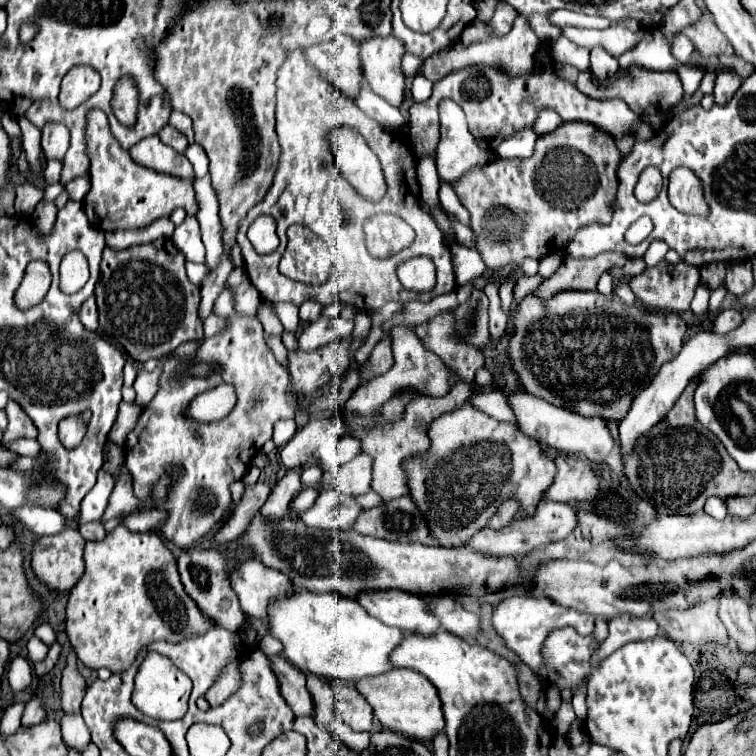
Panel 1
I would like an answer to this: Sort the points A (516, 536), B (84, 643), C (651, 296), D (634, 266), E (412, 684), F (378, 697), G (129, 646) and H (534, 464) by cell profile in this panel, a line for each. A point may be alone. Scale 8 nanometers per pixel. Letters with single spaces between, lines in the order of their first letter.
A
B G
C
D
E F
H

